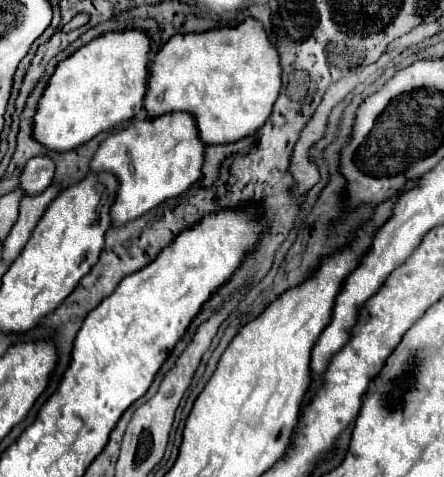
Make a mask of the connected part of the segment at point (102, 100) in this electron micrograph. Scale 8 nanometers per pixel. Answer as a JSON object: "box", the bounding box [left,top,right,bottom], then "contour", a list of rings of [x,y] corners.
{"box":[32,30,150,152],"contour":[[[124,30],[124,32],[108,32],[82,46],[70,58],[62,60],[52,78],[48,80],[44,94],[38,100],[38,108],[34,114],[32,136],[38,144],[54,152],[70,152],[104,130],[114,128],[116,124],[130,120],[142,110],[142,98],[146,92],[148,80],[148,48],[150,40],[142,30]]]}

